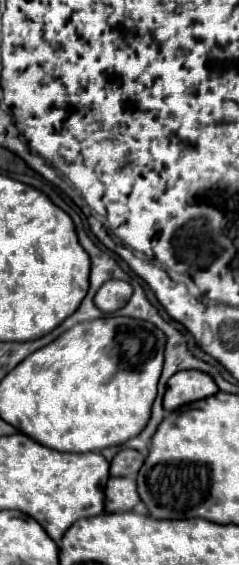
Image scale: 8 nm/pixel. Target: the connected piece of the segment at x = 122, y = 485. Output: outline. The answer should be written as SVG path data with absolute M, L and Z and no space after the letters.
M110 478L104 488L106 512L128 512L140 502L136 482L132 478Z

